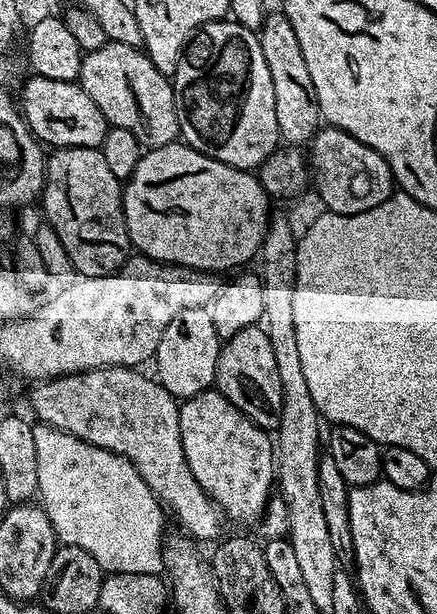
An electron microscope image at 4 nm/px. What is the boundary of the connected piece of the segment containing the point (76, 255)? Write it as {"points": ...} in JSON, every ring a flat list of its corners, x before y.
{"points":[[56,148,46,158,45,188,39,205,45,208,44,218,59,235,76,274,103,277,128,260,131,242,126,231,123,185,108,168,100,149]]}

